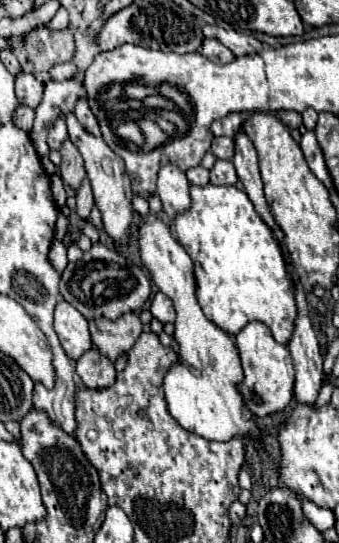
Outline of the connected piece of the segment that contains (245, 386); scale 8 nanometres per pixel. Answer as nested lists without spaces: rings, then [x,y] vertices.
[[[260,321],[248,323],[238,335],[234,335],[234,343],[238,347],[240,363],[244,371],[244,377],[238,383],[238,391],[246,407],[256,417],[266,417],[270,413],[276,413],[288,407],[294,395],[294,365],[292,365],[292,355],[288,347],[278,343],[272,337],[270,329]]]

